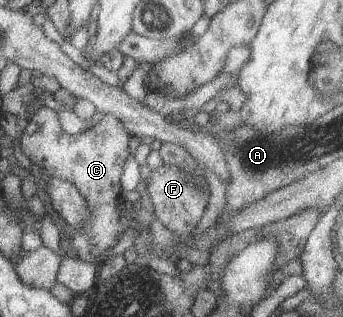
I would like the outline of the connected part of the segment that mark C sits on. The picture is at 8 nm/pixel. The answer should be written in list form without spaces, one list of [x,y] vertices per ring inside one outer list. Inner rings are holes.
[[[44,106],[39,108],[22,126],[19,146],[34,165],[48,172],[49,177],[69,181],[81,193],[89,205],[92,219],[83,226],[70,227],[71,247],[80,261],[100,265],[105,261],[104,252],[115,246],[121,237],[121,213],[118,209],[122,188],[120,178],[123,165],[131,156],[128,140],[130,135],[123,131],[120,121],[113,118],[98,118],[88,131],[80,135],[63,132],[55,112]]]

